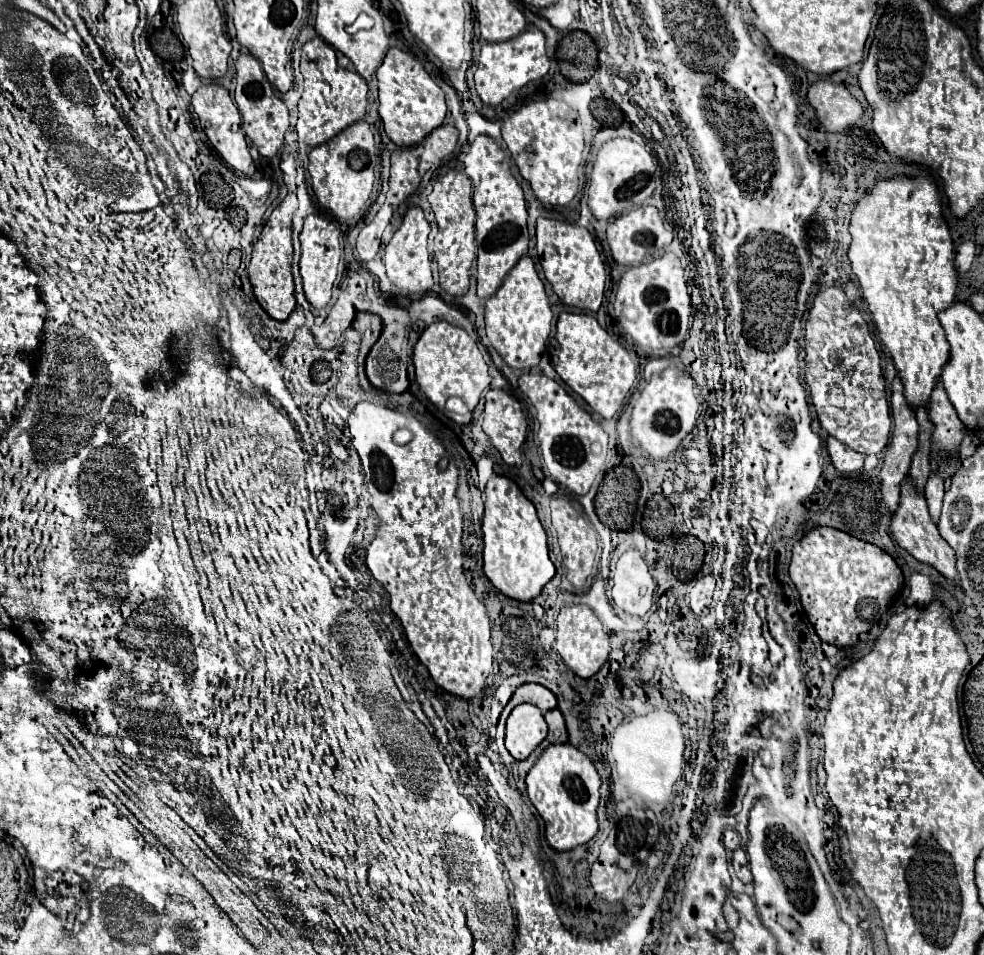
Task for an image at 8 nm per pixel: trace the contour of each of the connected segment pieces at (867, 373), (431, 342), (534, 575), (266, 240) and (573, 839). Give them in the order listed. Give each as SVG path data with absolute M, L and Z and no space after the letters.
M830 287L816 295L804 331L806 331L804 333L806 385L808 385L810 401L818 413L822 429L858 453L864 453L864 455L882 453L882 449L888 445L892 417L890 417L890 407L886 401L886 385L884 385L882 367L880 367L880 353L876 349L876 343L870 335L866 321L862 319L862 315L858 313L858 309L852 305L852 301L846 297L842 289Z
M436 319L432 325L428 325L418 343L414 345L414 367L416 367L416 383L420 391L440 409L444 411L444 403L448 397L460 397L468 409L472 411L482 395L482 391L490 385L488 365L482 357L480 347L476 341L470 339L470 335L444 319Z
M494 475L486 485L486 511L482 519L484 533L484 573L490 583L506 597L516 601L536 599L556 569L548 557L546 533L538 521L536 507L524 497L514 481Z
M288 193L288 197L272 211L268 217L254 249L252 259L248 263L248 277L254 287L254 297L262 305L262 309L276 321L286 321L296 307L294 299L294 281L292 281L292 215L298 209L296 193Z
M570 743L546 747L530 769L526 777L526 787L532 805L546 823L546 839L556 851L570 851L578 845L588 843L596 835L600 775L582 751L578 751Z

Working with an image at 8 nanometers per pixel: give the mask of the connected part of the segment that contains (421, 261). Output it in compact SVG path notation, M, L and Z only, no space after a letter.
M412 207L412 209L408 209L400 229L394 233L394 237L390 239L390 243L384 249L384 263L386 263L388 279L398 289L402 289L406 293L426 295L426 293L430 293L430 289L434 285L432 271L430 271L430 255L428 255L428 247L426 247L428 233L430 233L430 225L424 219L422 209L420 207Z

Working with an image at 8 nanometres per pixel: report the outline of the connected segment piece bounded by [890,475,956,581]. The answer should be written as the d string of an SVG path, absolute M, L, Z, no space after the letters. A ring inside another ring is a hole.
M910 475L902 483L898 511L892 517L890 529L892 529L892 535L898 541L898 545L902 549L906 549L912 557L916 557L922 563L928 563L928 565L936 567L950 581L956 577L956 557L954 557L954 551L946 543L946 539L942 539L942 535L938 531L938 525L930 519L930 513L928 513L928 507L926 507L926 497L924 497L922 491L916 491Z

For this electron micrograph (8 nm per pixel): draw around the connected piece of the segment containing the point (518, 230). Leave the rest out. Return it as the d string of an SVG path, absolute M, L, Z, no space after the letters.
M480 135L472 143L466 159L466 175L474 183L476 207L476 245L478 245L478 297L492 297L502 285L508 271L528 253L530 233L526 227L528 211L522 189L514 179L504 151L492 137Z

